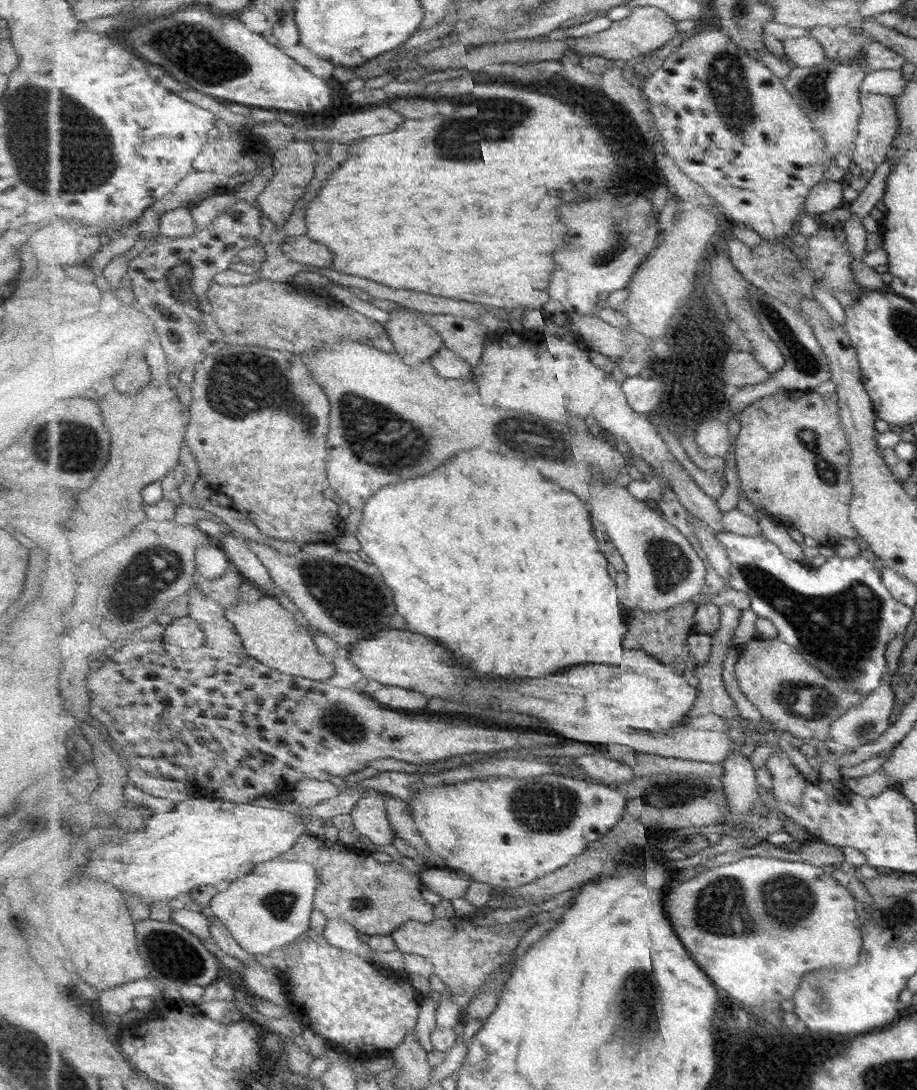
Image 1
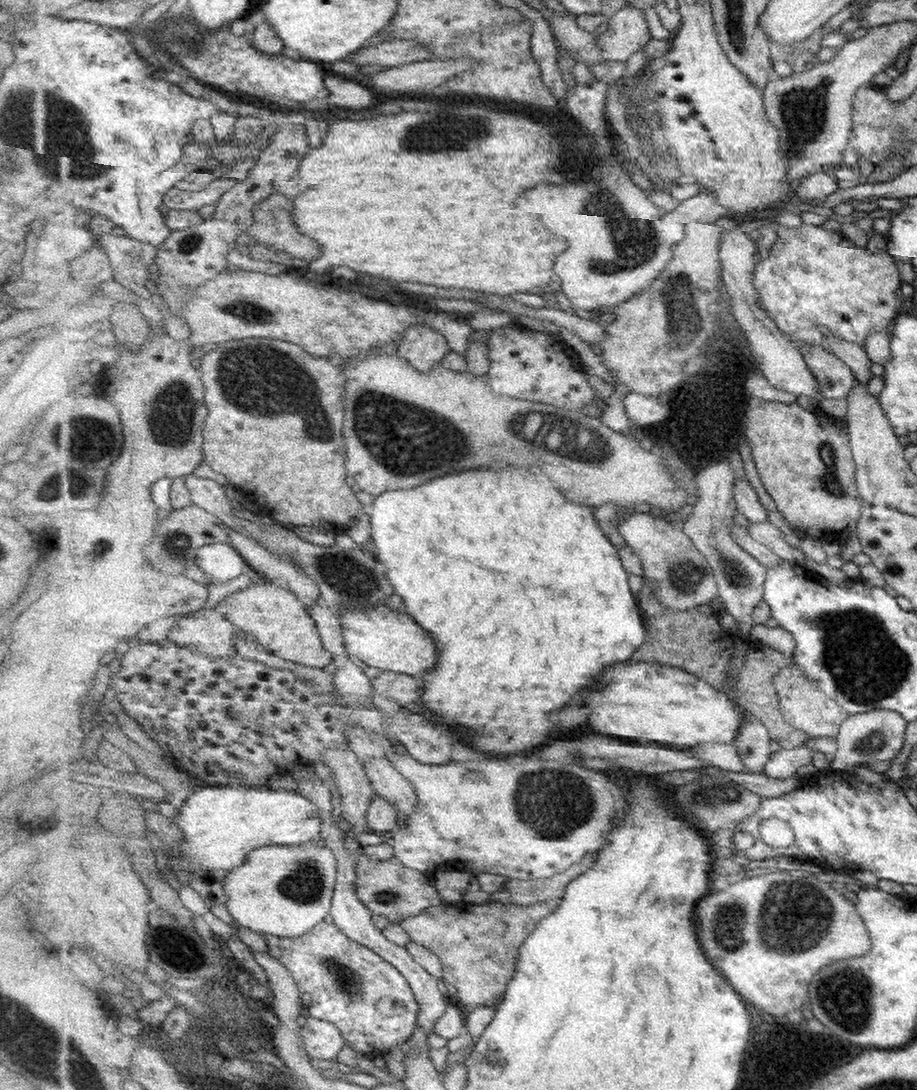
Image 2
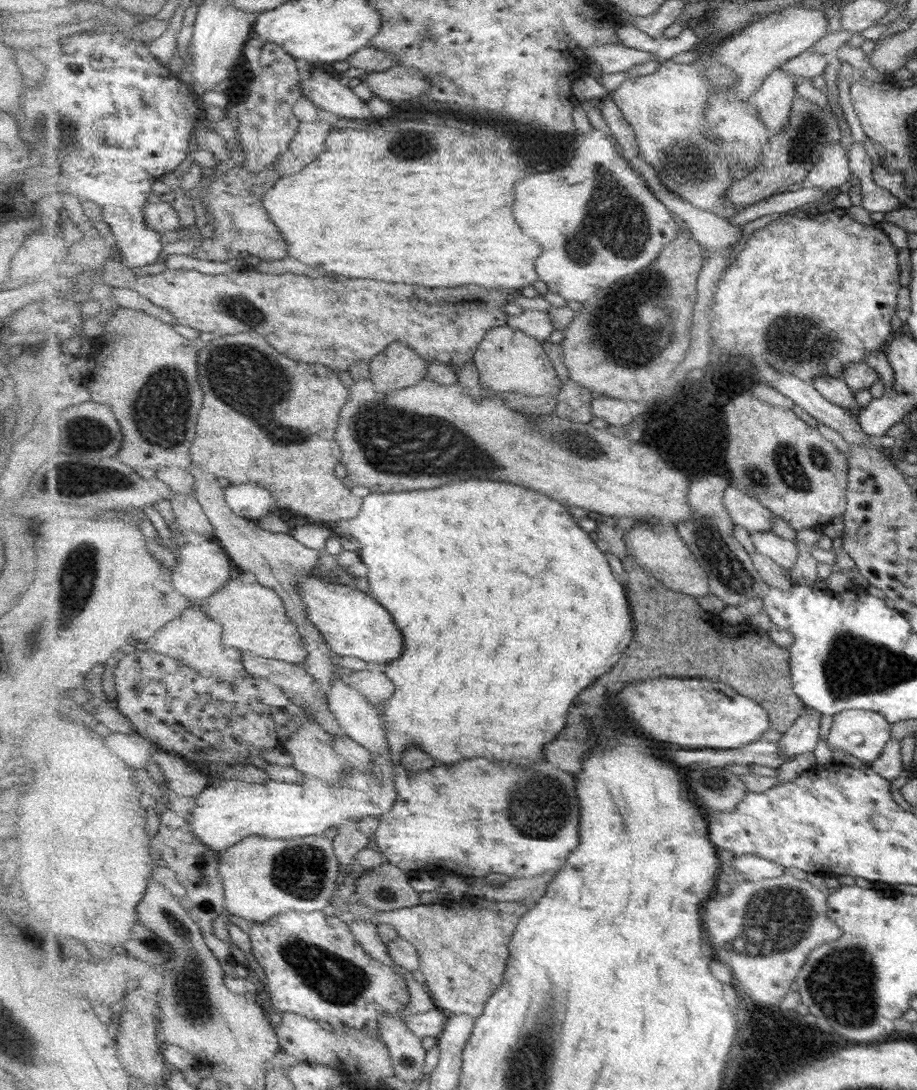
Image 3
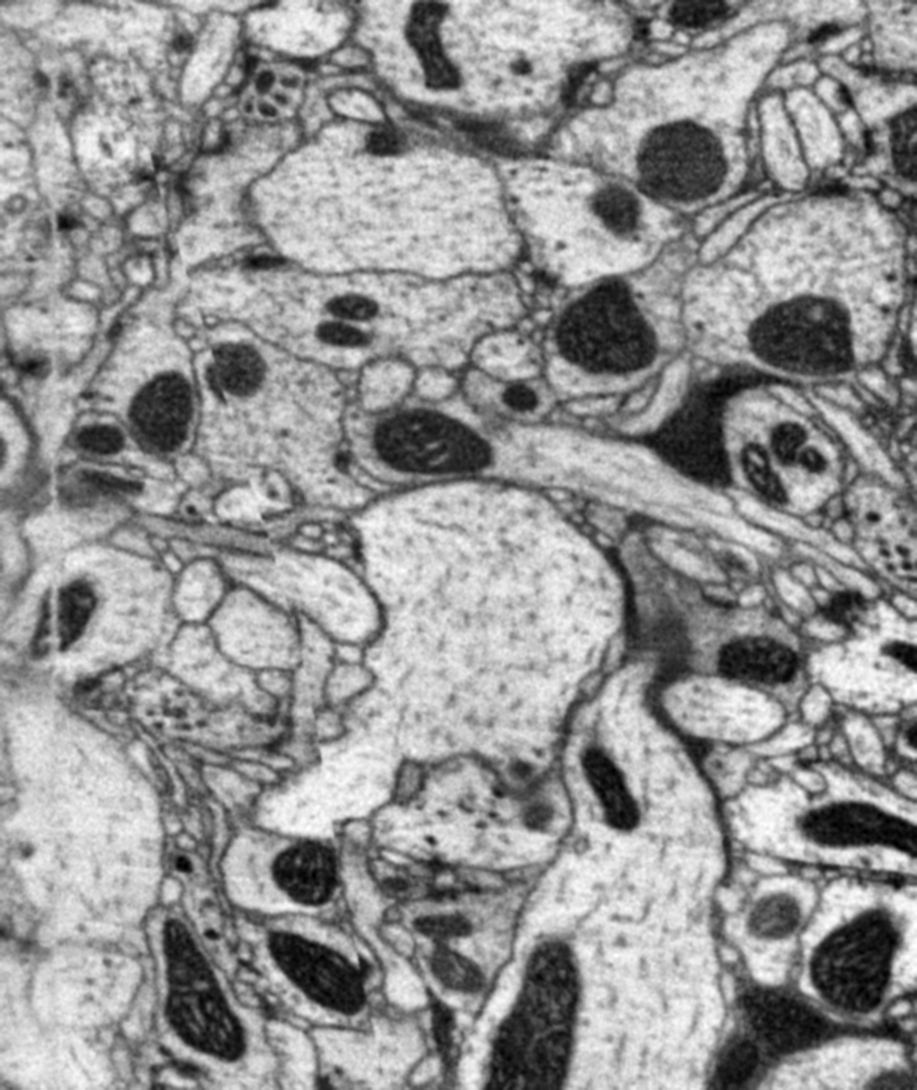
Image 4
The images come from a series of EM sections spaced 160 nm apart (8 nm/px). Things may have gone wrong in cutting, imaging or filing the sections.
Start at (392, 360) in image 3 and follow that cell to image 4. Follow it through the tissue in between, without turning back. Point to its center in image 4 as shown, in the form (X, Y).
(386, 384)

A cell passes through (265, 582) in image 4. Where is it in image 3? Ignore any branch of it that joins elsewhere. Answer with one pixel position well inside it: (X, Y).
(356, 626)

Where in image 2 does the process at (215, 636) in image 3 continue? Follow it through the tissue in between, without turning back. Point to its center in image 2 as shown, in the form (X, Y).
(204, 632)

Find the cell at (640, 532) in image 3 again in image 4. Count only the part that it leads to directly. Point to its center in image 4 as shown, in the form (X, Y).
(684, 552)

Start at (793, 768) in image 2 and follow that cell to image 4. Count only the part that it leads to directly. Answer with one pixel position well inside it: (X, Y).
(817, 709)

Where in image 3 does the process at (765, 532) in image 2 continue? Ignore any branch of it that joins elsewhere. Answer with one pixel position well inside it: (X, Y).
(785, 552)

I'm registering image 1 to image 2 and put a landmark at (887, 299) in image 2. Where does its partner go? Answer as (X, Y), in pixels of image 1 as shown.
(873, 287)

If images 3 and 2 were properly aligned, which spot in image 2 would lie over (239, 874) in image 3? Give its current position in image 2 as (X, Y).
(251, 876)

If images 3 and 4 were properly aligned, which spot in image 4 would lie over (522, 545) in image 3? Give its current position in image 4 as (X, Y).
(520, 537)

